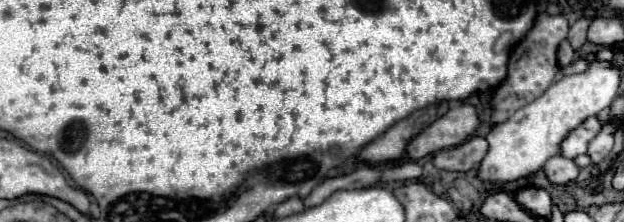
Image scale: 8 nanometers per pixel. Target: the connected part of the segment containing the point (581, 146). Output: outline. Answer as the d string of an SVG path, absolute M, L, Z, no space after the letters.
M597 117L585 119L577 129L573 129L561 143L561 155L563 157L577 157L581 153L587 153L587 143L601 131L601 121Z

